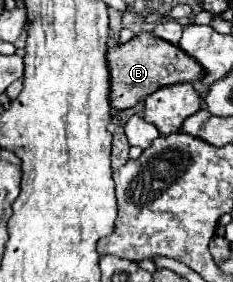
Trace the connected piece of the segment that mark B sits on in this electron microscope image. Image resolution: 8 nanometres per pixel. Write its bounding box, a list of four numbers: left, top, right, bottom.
[108,34,206,112]

